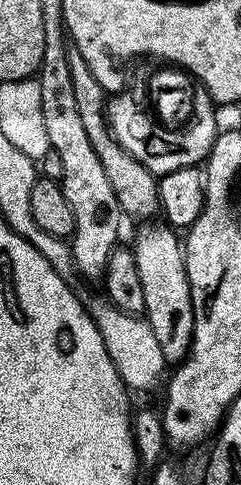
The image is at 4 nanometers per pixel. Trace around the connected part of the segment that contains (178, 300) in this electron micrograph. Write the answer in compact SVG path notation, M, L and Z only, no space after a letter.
M158 222L152 228L143 228L135 236L133 251L137 262L137 275L141 278L141 287L145 290L143 312L157 334L157 343L161 345L161 354L168 365L178 366L187 357L193 338L193 298L189 278L185 274L184 250L176 229L166 223Z

